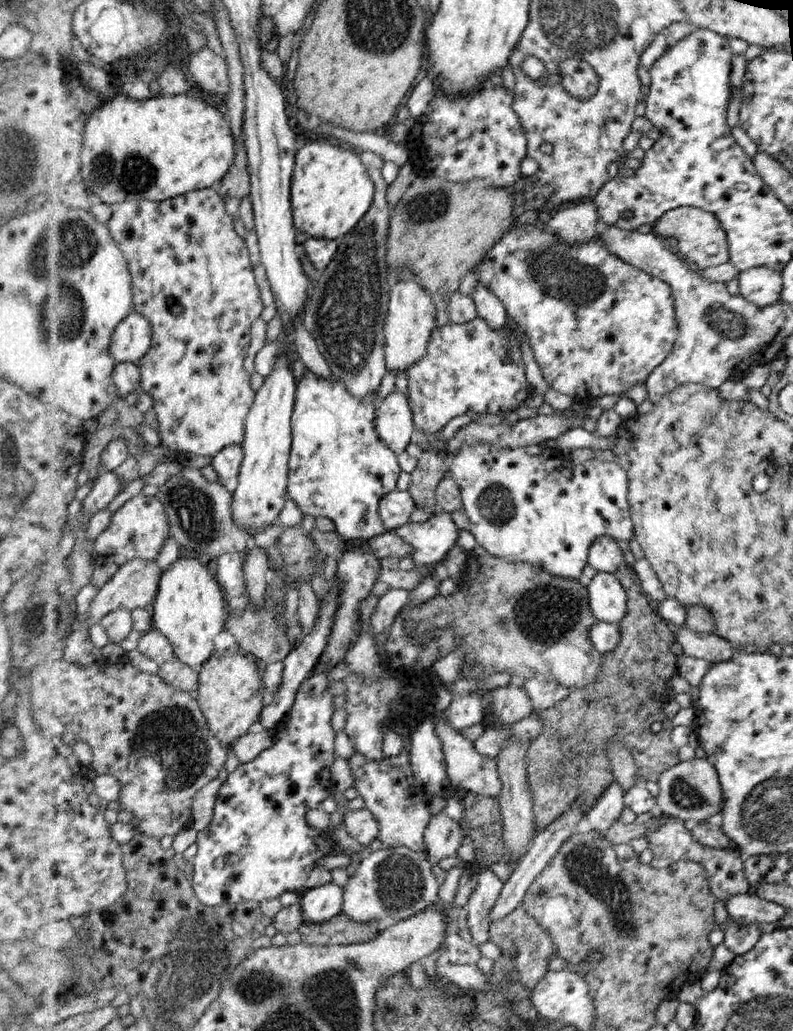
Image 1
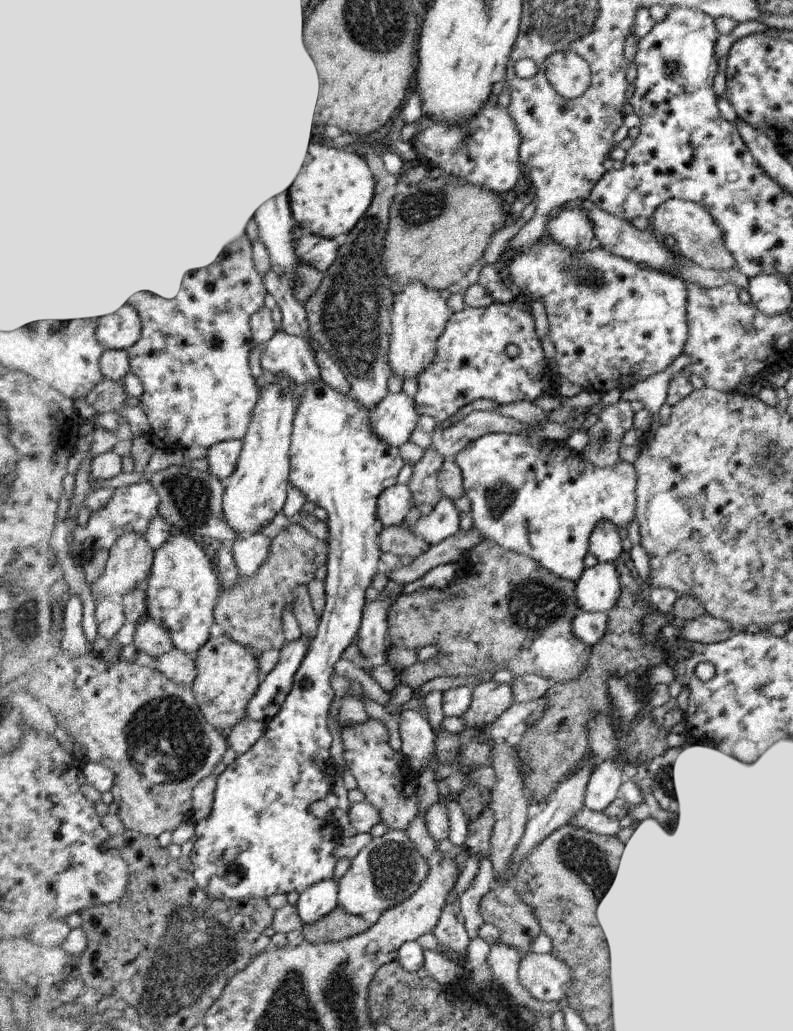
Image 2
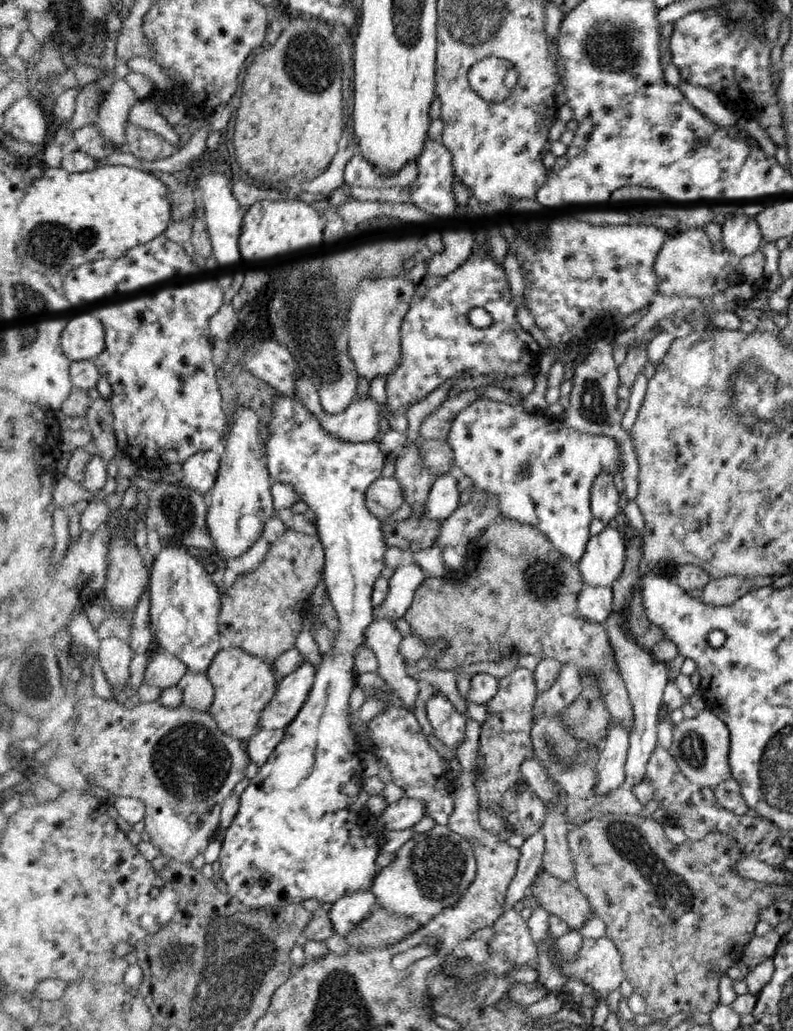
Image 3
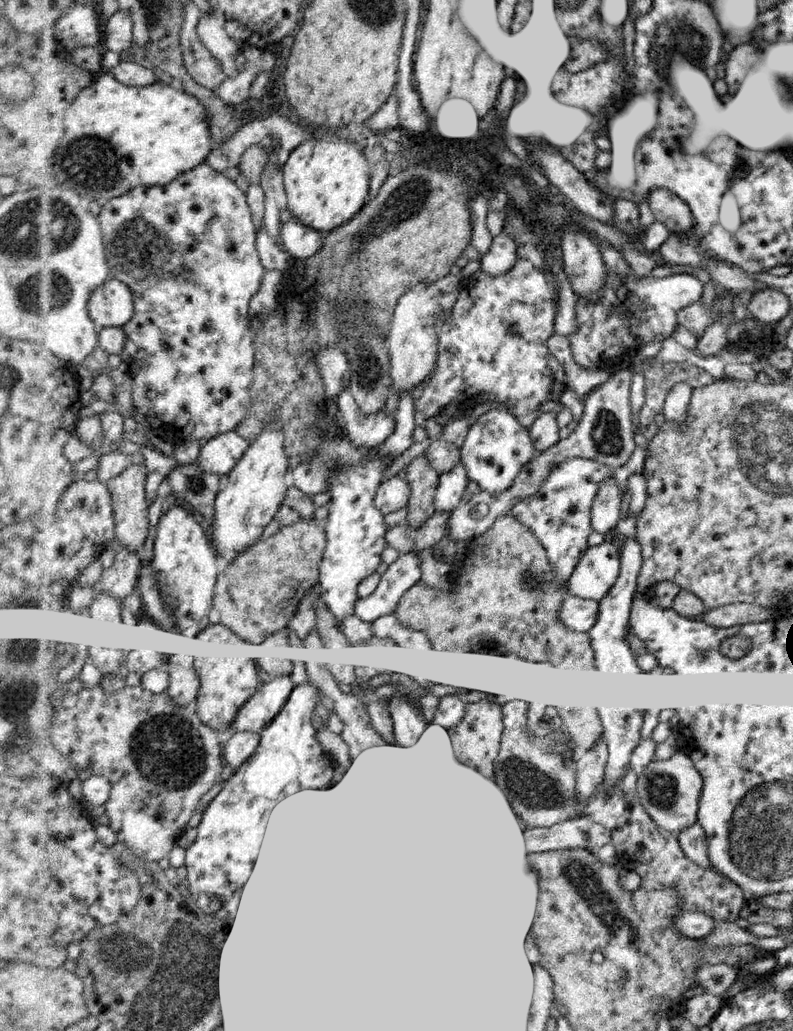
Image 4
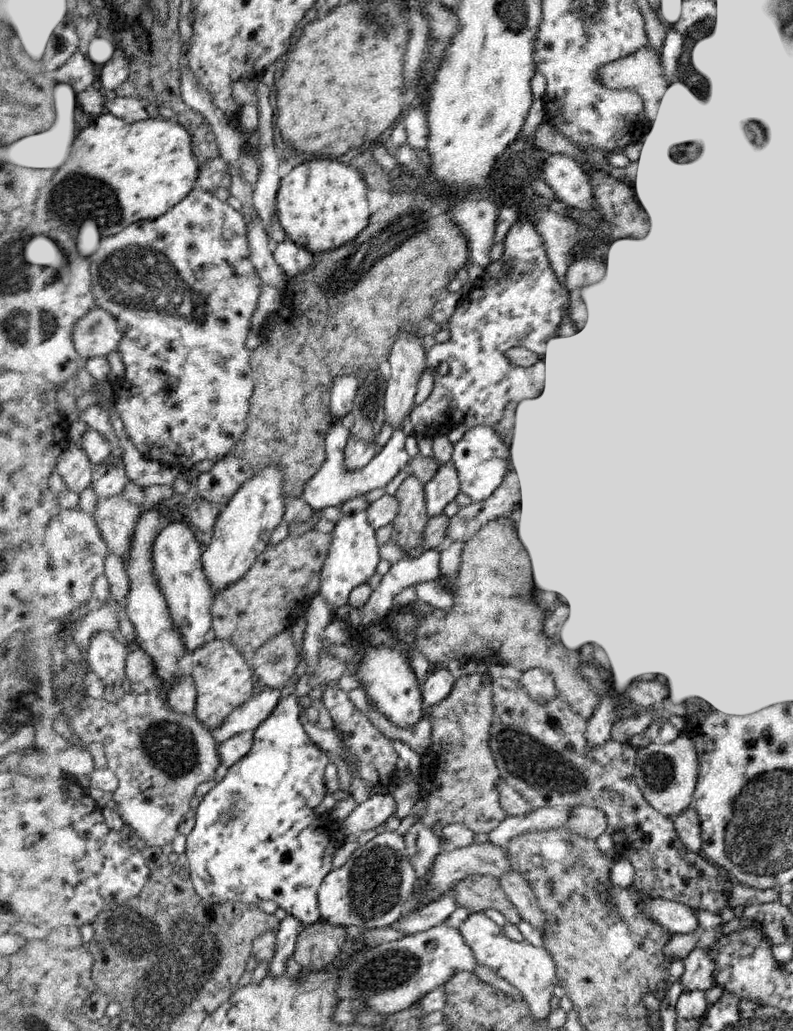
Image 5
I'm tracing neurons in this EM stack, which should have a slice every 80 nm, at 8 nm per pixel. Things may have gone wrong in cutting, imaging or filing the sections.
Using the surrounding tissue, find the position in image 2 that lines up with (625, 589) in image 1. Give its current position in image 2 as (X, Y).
(621, 578)

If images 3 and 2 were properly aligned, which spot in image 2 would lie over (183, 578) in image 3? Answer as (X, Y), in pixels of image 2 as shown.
(185, 558)

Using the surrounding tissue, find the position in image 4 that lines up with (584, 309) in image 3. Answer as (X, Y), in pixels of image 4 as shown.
(612, 342)

